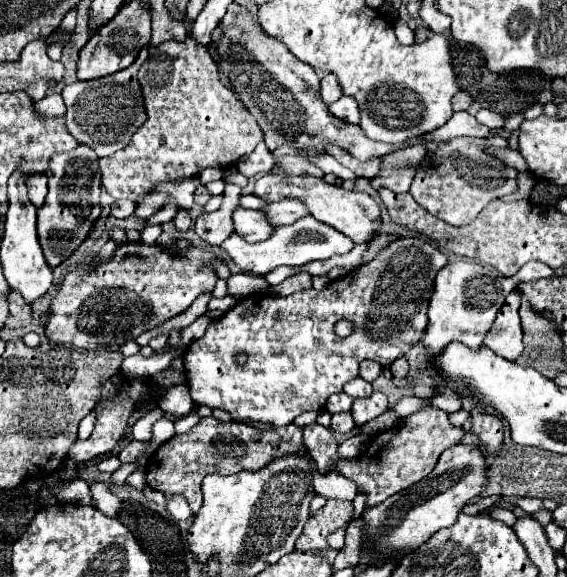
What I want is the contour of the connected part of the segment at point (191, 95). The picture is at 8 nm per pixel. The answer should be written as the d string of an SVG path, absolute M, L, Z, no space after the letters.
M184 16L184 24L188 28L188 36L184 42L170 40L168 44L150 46L148 60L140 66L138 82L142 88L144 110L148 116L146 124L136 130L128 146L114 152L114 156L98 160L102 186L116 200L126 198L136 202L138 196L148 194L156 184L178 184L190 176L198 176L206 168L230 168L264 140L264 132L256 124L256 118L244 108L234 92L222 84L216 62L212 60L208 48L200 48L200 44L192 40L192 22L188 20L188 16Z

